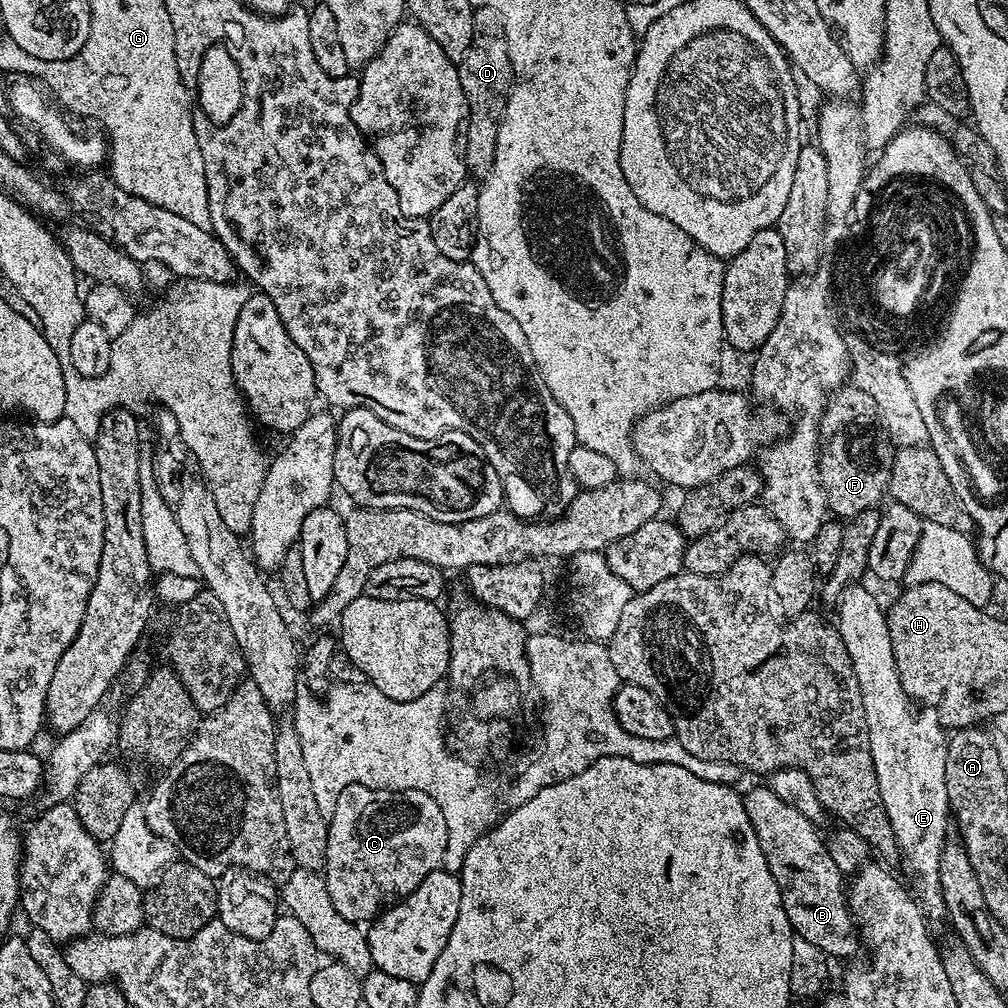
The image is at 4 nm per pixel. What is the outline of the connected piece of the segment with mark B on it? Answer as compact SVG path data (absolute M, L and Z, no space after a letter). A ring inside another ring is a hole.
M768 786L745 791L743 797L744 809L750 818L750 826L754 826L758 846L762 846L762 854L766 854L766 866L770 866L774 882L778 882L782 906L793 933L818 946L818 950L830 958L854 955L862 941L848 908L846 876L830 858L825 837L820 837L821 829L794 806L787 805Z

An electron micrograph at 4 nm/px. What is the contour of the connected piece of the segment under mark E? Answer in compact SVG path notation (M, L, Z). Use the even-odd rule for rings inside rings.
M857 582L842 590L835 605L834 624L846 646L846 654L850 654L854 678L858 678L858 690L862 690L862 710L866 710L868 741L880 805L886 810L886 818L894 830L899 855L904 855L909 874L916 876L911 887L919 903L925 909L939 909L942 904L940 859L949 839L948 820L950 824L946 790L948 736L935 715L917 707L906 690L902 690L885 609L880 609L875 594L867 592L864 586Z

